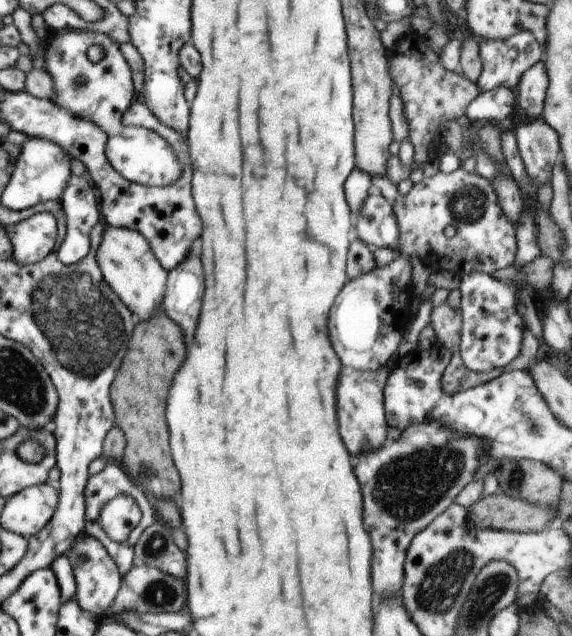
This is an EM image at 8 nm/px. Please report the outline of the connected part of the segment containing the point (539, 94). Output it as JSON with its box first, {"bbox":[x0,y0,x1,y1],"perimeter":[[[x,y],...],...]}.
{"bbox":[516,63,546,119],"perimeter":[[[542,63],[532,65],[526,75],[522,75],[522,81],[516,87],[516,107],[524,111],[526,117],[536,119],[542,109],[542,99],[544,99],[544,89],[546,89],[546,75]]]}

